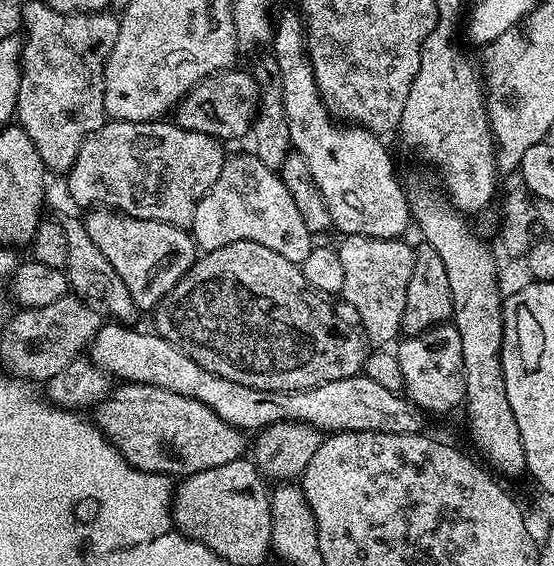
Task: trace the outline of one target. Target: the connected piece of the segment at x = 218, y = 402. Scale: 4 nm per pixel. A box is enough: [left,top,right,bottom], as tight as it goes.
[89,321,428,434]

